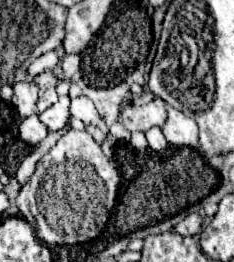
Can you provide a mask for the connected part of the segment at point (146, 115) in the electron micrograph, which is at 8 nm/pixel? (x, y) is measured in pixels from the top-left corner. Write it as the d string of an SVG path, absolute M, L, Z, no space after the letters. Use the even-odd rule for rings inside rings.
M156 98L144 106L126 106L122 110L122 124L130 132L148 132L152 126L164 126L166 102Z

